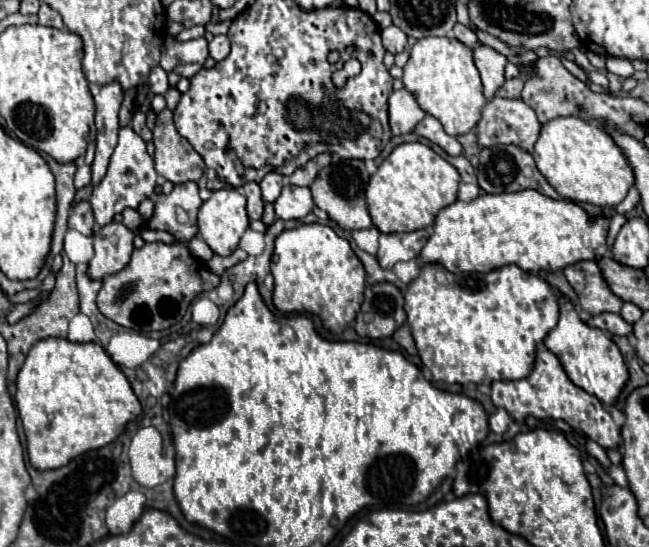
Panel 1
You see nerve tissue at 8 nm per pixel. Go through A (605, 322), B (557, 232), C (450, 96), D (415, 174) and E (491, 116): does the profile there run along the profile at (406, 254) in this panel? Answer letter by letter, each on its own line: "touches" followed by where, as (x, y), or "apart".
A: apart
B: touches (425, 243)
C: apart
D: touches (404, 232)
E: apart

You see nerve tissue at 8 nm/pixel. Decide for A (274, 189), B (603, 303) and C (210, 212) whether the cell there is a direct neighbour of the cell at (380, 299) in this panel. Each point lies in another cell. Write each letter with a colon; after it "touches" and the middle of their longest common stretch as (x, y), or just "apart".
A: apart
B: apart
C: apart

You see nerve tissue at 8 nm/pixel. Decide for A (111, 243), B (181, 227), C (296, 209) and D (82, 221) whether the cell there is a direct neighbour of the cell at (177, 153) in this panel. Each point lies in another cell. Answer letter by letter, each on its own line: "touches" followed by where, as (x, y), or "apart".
A: apart
B: touches (185, 182)
C: apart
D: apart

